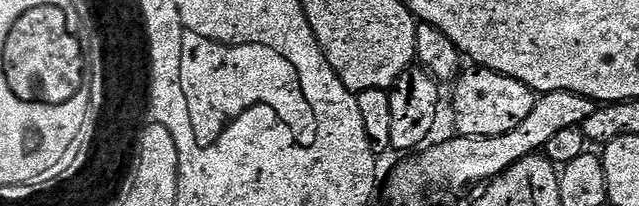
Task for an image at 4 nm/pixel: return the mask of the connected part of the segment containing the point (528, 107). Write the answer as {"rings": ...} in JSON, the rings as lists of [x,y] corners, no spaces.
{"rings":[[[467,68],[460,73],[454,83],[455,89],[455,126],[463,136],[501,136],[535,107],[536,91],[530,90],[521,80],[499,74],[495,70]]]}

